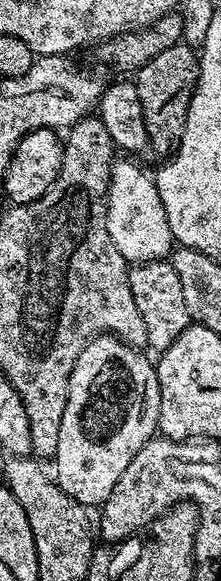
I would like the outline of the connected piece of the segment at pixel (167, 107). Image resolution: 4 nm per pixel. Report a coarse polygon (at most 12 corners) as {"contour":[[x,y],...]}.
{"contour":[[174,44],[137,71],[133,87],[155,134],[188,120],[195,50]]}

